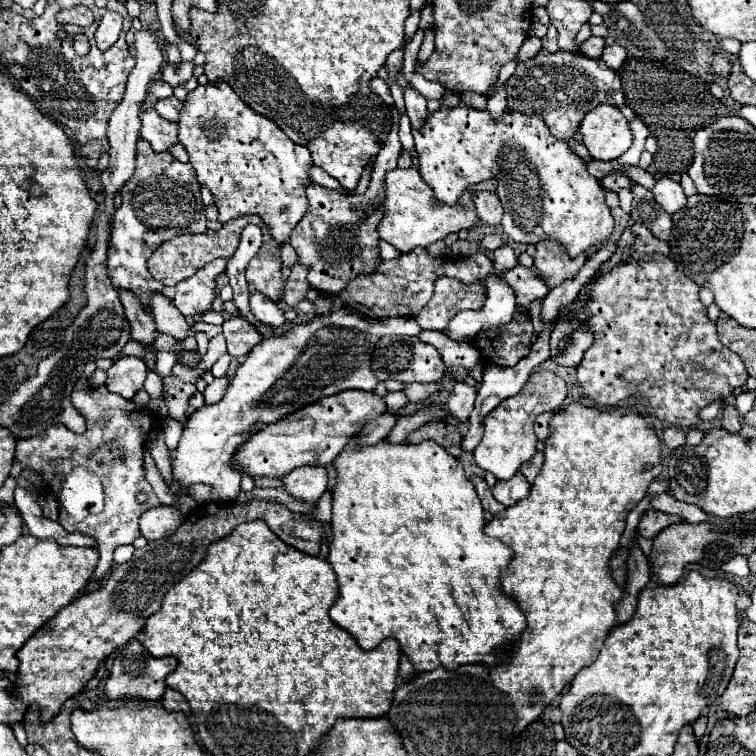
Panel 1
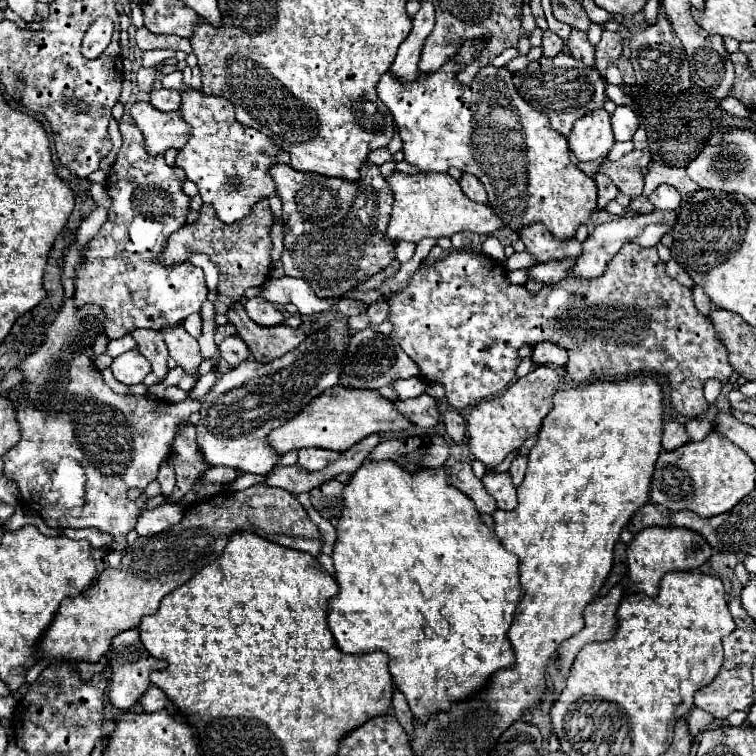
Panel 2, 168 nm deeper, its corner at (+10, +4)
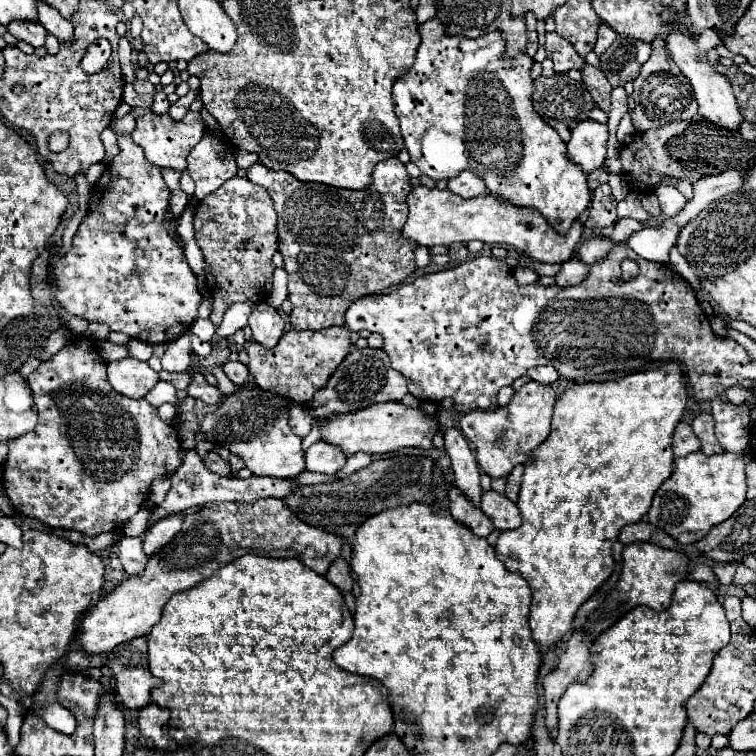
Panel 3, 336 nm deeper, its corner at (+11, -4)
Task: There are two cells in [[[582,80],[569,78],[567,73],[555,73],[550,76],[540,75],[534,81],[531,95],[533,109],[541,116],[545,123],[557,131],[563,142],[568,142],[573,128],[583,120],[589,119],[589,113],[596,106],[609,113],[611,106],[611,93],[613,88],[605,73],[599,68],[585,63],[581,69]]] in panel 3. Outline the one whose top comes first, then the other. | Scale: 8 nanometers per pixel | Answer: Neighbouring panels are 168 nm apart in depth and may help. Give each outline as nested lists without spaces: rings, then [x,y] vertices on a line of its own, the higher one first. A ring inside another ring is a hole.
[[[585,63],[581,69],[581,74],[583,75],[582,82],[588,87],[596,106],[609,113],[613,88],[607,77],[605,77],[605,73],[599,68]]]
[[[555,73],[550,76],[540,75],[534,81],[531,95],[533,109],[541,116],[545,123],[557,131],[563,142],[568,142],[573,128],[583,120],[589,119],[589,113],[596,104],[590,95],[589,89],[581,80],[569,78],[567,73]]]

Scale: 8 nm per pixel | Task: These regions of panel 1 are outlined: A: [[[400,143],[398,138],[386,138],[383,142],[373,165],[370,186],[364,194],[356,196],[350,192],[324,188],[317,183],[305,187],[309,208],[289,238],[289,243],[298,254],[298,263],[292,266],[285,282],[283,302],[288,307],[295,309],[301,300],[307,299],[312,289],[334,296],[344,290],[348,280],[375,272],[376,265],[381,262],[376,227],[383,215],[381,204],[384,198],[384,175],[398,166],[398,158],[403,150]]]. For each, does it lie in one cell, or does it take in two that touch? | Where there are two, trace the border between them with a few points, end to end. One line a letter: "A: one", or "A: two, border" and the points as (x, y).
A: two, border (298, 263), (308, 268), (306, 278), (312, 288)

